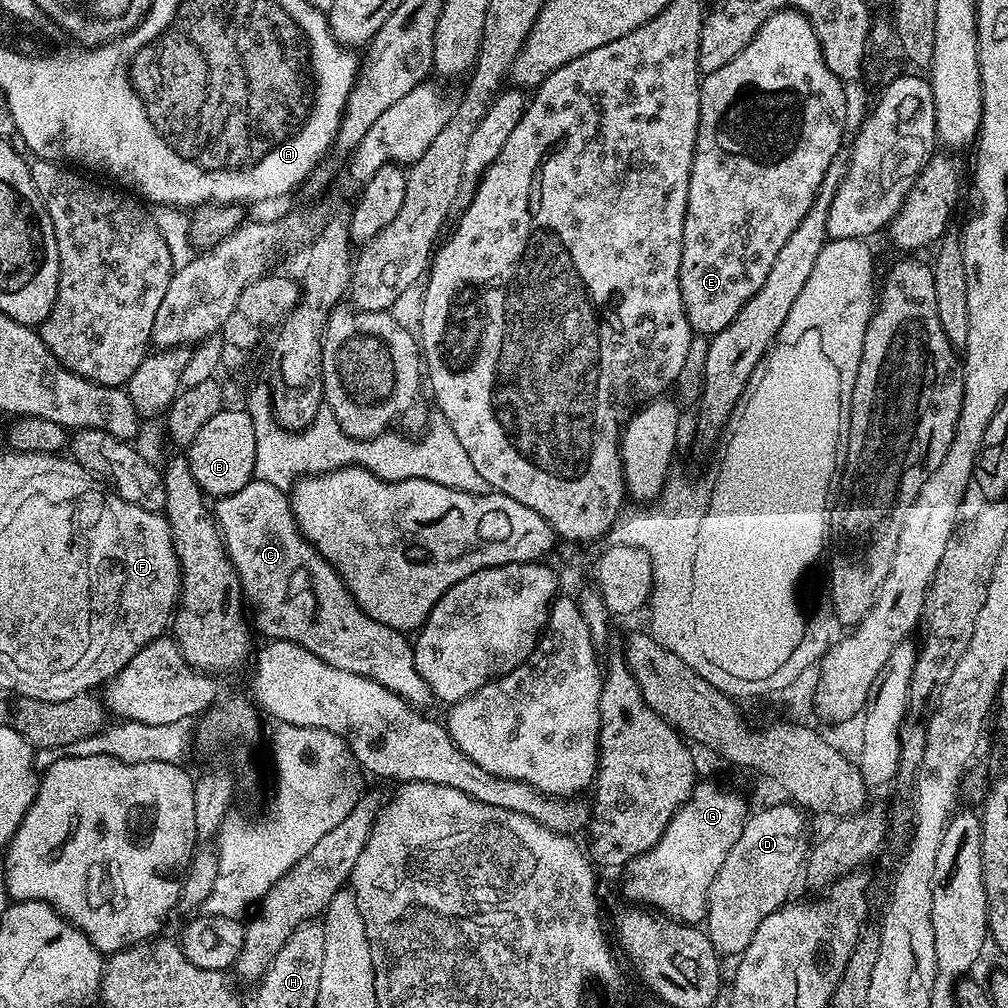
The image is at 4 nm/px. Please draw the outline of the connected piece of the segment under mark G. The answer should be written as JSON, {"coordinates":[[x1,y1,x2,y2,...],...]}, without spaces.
{"coordinates":[[697,783,692,791,692,797,670,818,662,838,650,849,638,854,631,862,624,865,622,875,624,881,620,888,624,891,623,898,633,905,655,910,671,920,683,921,685,924,699,925,708,913,708,895,715,875,722,867,722,862,742,834,745,820,750,815,749,805,736,792,723,788,720,784]]}

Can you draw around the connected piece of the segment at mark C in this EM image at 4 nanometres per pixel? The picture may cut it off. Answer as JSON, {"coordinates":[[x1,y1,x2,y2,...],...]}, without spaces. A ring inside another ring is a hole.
{"coordinates":[[253,478,246,486,242,486,242,490,238,490,229,496,219,497,214,504,214,515,217,524,220,526,220,534,224,537,224,549,227,550,230,562,240,579,240,591,246,601,247,607,250,609,251,623,259,635,261,632,262,635,268,636,264,638,267,638,269,641,289,640,306,650,310,650,310,654,318,654,318,658,322,658,322,662,326,662,338,670,350,670,350,674,368,676,374,682,386,686,386,690,390,690,394,694,401,696,402,699,417,710,427,709,427,704,430,702,433,703,434,697,430,686,426,686,422,674,418,674,418,670,416,669,414,654,412,653,413,645,410,643,409,637,390,626,382,626,382,622,374,622,374,618,370,618,356,605,356,600,350,594,348,587,345,586,344,580,332,569,332,563,326,558,322,558,320,551,313,544,310,544,306,537,300,533,300,528,296,525,296,519,292,513,292,501,285,489,278,486,270,486,270,482,262,482]]}

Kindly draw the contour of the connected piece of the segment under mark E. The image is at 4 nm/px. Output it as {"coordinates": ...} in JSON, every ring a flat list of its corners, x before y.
{"coordinates":[[784,8,780,12,776,12,772,16,767,16,762,22,762,26,758,30,758,34,754,34,754,38,738,55,730,62,726,62,726,66,722,66,722,70,714,70,707,73,703,77,700,85,700,125,698,126,698,138,696,139,696,153,694,154,694,162,690,170,690,190,686,198,686,218,682,226,682,262,678,270,678,282,682,290,682,302,686,310,686,318,690,322,693,333,704,335,704,338,711,338,717,332,721,332,726,326,730,326,730,322,734,322,734,314,738,314,738,310,742,310,742,306,746,306,746,302,750,302,750,298,754,298,754,294,758,294,758,290,762,290,762,282,766,282,766,274,770,274,770,266,774,266,774,258,778,258,778,250,782,250,782,246,786,243,786,238,790,238,790,234,794,234,794,230,798,230,798,222,802,222,802,218,806,218,806,212,810,210,810,206,814,202,816,192,822,184,822,180,826,175,827,167,830,166,831,160,841,155,842,147,846,144,846,94,844,93,845,81,839,80,837,76,830,70,830,66,826,64,826,58,822,54,822,46,818,42,818,34,814,32,814,26,808,21,801,12,794,11,793,8]]}

